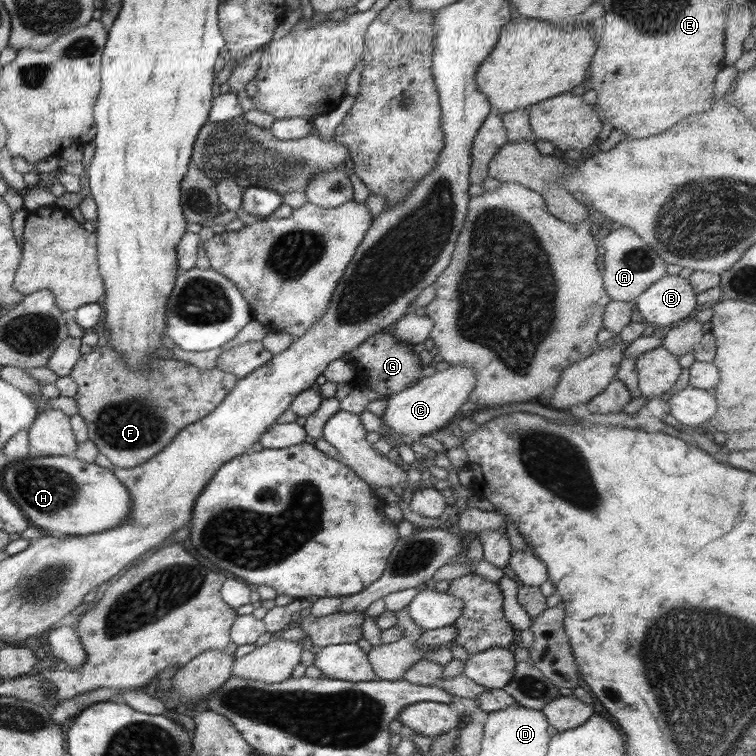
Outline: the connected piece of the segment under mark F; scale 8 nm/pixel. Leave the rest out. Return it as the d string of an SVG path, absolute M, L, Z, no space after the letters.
M105 344L82 354L69 377L76 384L74 400L86 424L88 440L117 468L143 464L185 426L207 416L235 386L234 374L213 367L201 370L177 359L151 359L151 371L129 371L123 357Z

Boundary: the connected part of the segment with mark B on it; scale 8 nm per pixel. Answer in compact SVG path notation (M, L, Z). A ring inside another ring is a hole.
M665 275L657 282L648 286L634 300L634 304L637 308L637 312L643 317L643 323L647 326L659 325L667 326L673 325L677 320L681 322L687 320L693 313L695 308L696 294L691 288L691 285L687 282L687 279L679 277L679 275Z

